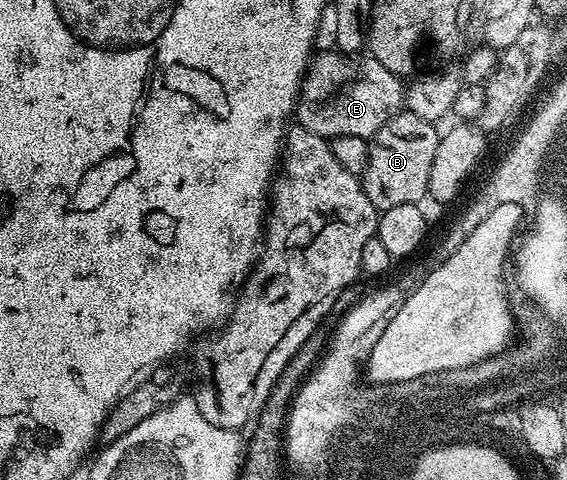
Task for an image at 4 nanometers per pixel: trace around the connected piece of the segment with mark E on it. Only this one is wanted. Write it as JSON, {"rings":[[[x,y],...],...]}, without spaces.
{"rings":[[[330,49],[319,55],[320,52],[309,62],[308,74],[300,84],[300,97],[294,112],[299,126],[329,141],[343,135],[371,140],[393,117],[400,114],[406,103],[406,87],[401,76],[390,73],[386,65],[371,57],[344,54],[337,49]]]}

